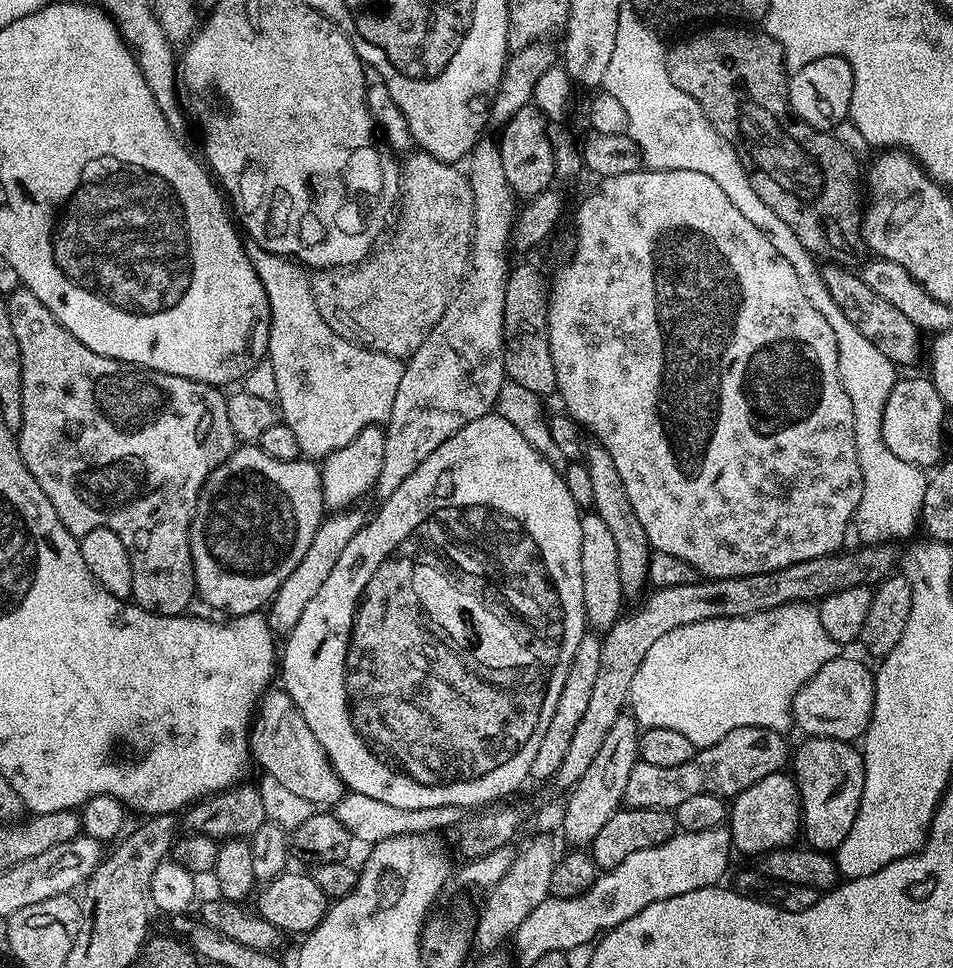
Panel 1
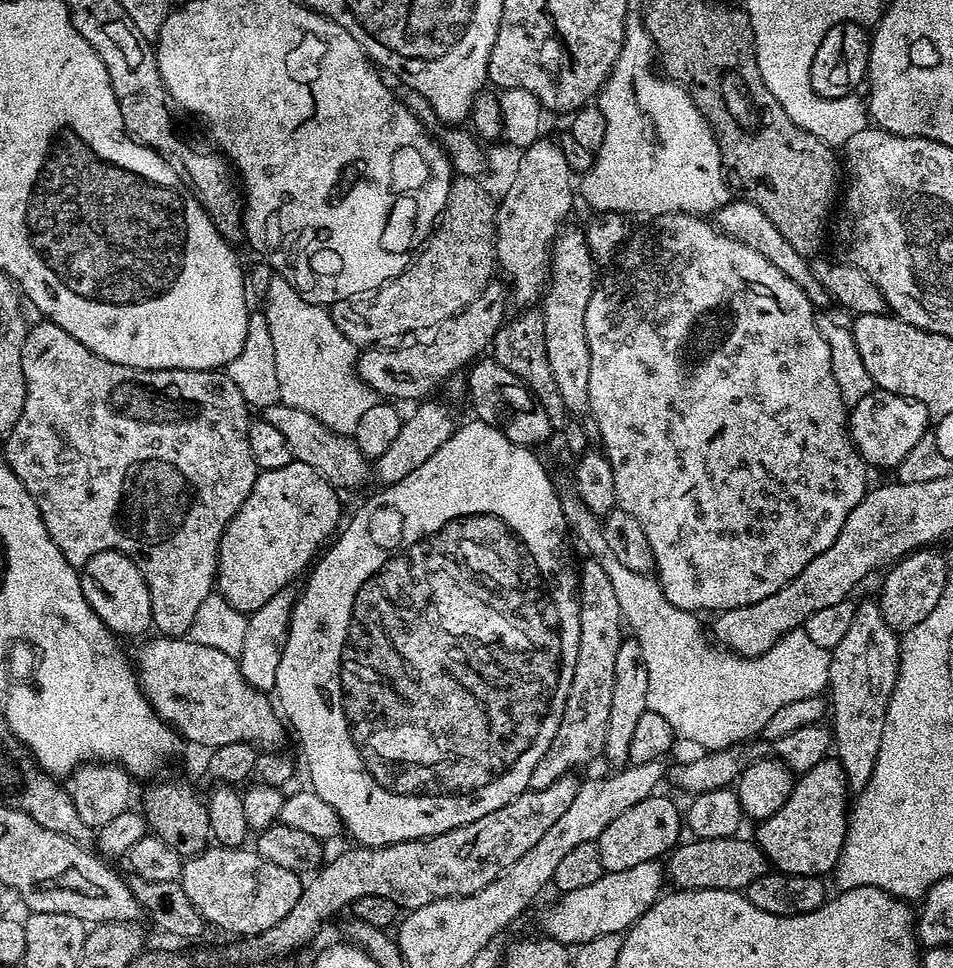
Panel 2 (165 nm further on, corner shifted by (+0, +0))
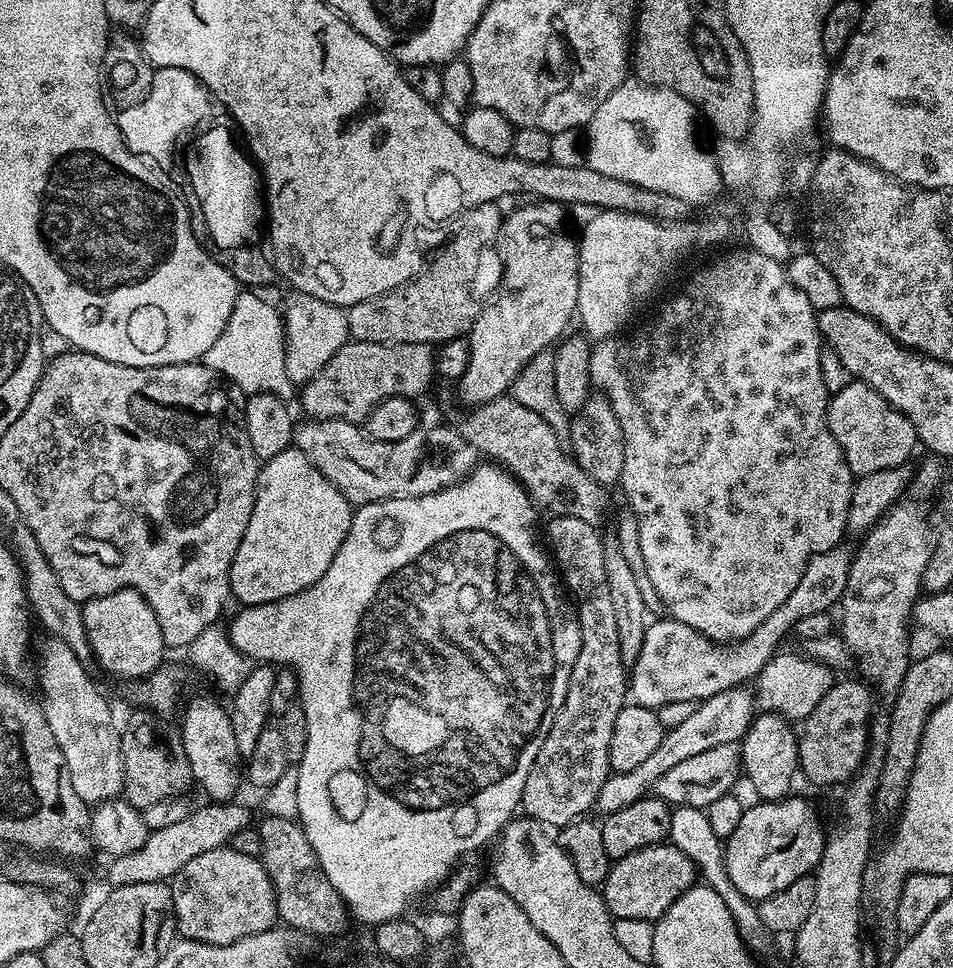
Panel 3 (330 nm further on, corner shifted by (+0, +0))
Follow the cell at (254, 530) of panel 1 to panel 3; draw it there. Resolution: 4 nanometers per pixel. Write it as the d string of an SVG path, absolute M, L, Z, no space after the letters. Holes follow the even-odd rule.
M295 446L263 461L256 473L256 497L254 510L250 514L250 526L246 526L246 534L242 534L242 542L238 542L238 550L230 566L228 586L231 595L235 599L237 596L241 605L251 606L290 598L314 586L314 582L326 574L330 562L334 562L334 554L338 554L352 525L353 511L348 499Z

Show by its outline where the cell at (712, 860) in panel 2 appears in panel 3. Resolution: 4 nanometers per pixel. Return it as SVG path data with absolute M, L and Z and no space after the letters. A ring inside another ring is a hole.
M671 842L646 846L642 850L634 850L634 854L626 854L621 860L613 863L602 885L604 905L616 920L634 918L655 922L662 918L666 910L670 910L670 906L674 906L674 902L678 902L678 898L682 898L682 894L686 894L686 890L693 888L697 880L698 873L694 862L690 862L690 858L686 858L686 854L682 854L682 850L675 848Z

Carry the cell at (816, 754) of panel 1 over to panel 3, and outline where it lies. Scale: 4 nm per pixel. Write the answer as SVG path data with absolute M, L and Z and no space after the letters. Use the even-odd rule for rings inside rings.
M789 795L783 800L749 803L734 834L730 834L724 844L724 865L730 874L730 882L738 886L738 890L747 900L753 902L765 900L770 898L770 894L778 894L778 890L786 890L790 882L798 882L798 878L815 873L818 862L822 858L826 828L820 825L820 816L816 813L815 806L796 795Z

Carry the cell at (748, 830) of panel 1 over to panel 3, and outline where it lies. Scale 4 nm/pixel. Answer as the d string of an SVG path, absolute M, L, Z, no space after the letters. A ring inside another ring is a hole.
M761 711L740 744L740 762L743 775L746 780L748 776L761 801L785 799L793 791L792 779L798 776L800 742L797 729L780 713Z

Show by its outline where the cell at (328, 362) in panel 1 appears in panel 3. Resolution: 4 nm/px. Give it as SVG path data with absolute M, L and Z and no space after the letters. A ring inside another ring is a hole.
M292 294L288 305L282 308L282 315L284 317L286 374L290 374L290 382L294 386L303 386L310 382L310 378L314 378L314 374L318 374L318 370L322 370L322 366L326 366L326 362L330 362L330 358L334 358L334 354L338 354L338 350L342 350L344 344L349 343L348 313L339 304L322 302L322 298Z

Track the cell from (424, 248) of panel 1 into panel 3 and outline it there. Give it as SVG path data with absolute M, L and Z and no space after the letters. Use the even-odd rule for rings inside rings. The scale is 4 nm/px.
M495 203L479 204L469 208L459 217L460 229L452 236L452 241L432 260L432 265L421 271L408 283L390 290L386 294L378 294L374 298L366 298L362 302L351 305L348 313L348 335L352 340L362 342L382 342L397 344L398 342L418 342L439 346L446 340L458 340L467 337L472 331L472 323L490 297L500 286L500 276L504 272L504 262L500 255L498 241L502 212Z

